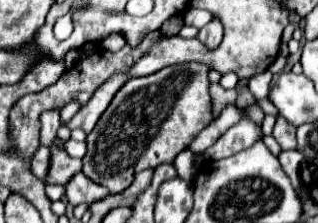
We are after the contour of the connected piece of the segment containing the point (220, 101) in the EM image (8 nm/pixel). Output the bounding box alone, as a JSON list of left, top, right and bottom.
[211,83,235,115]

